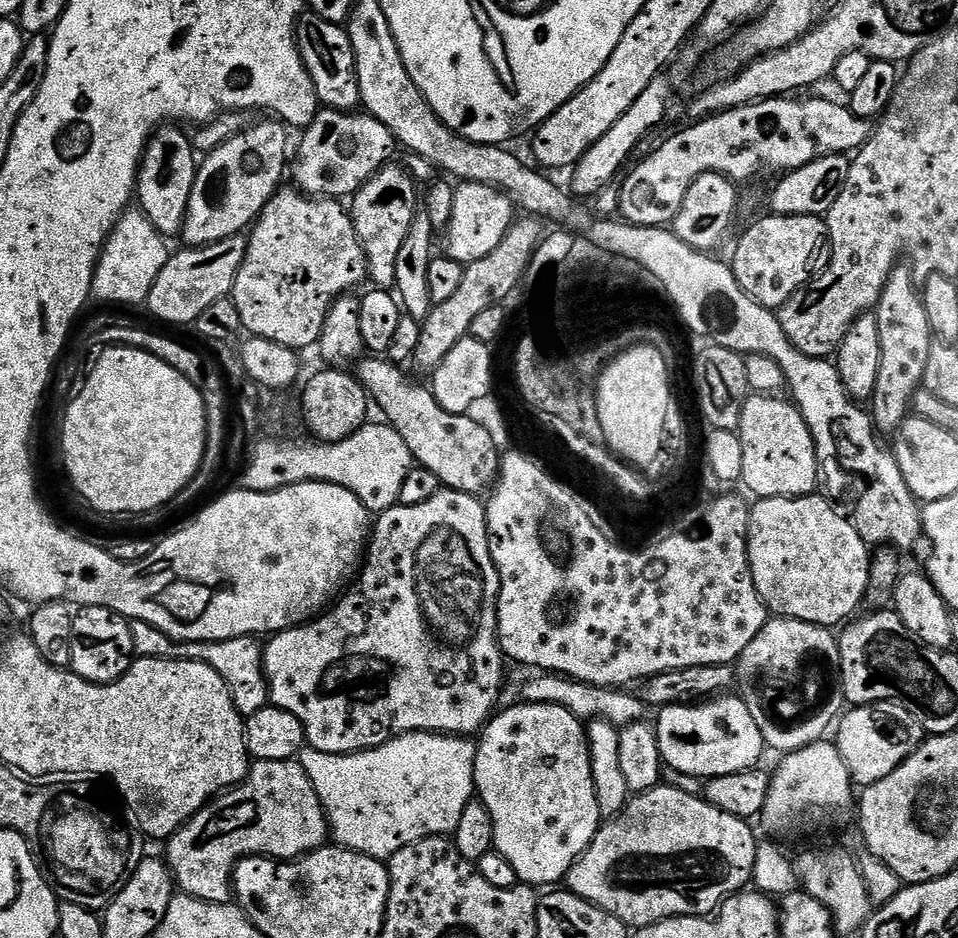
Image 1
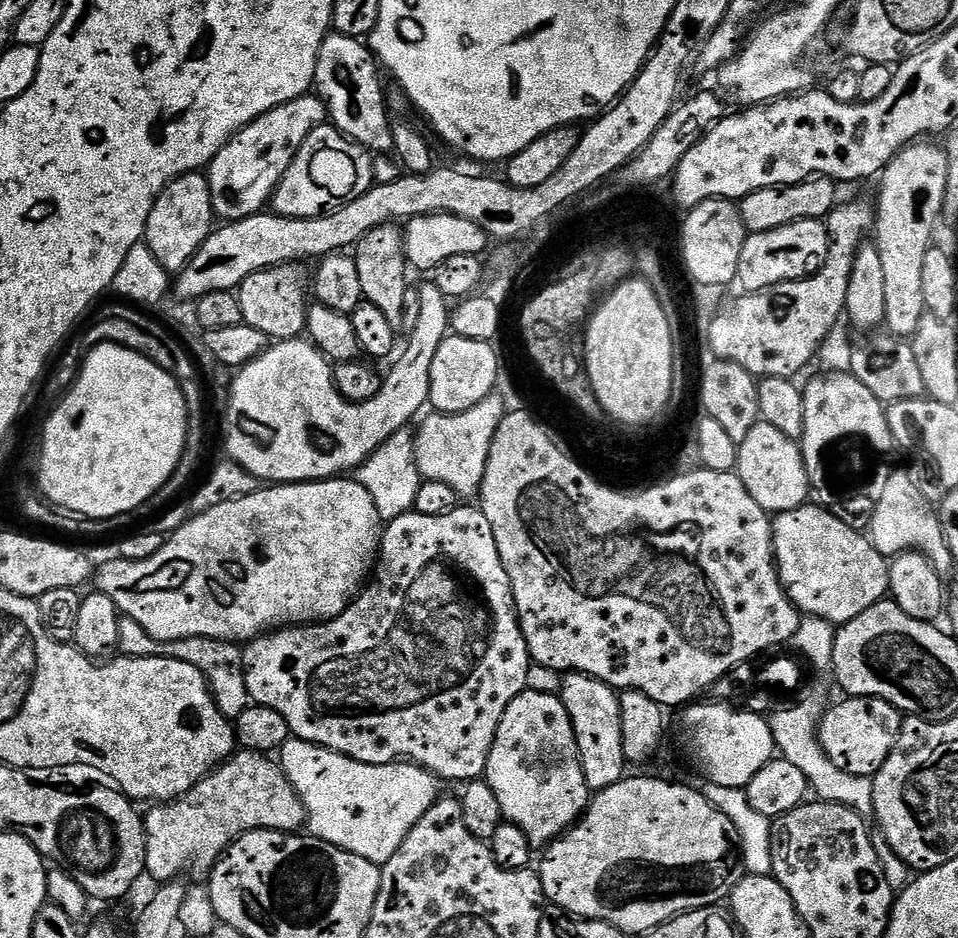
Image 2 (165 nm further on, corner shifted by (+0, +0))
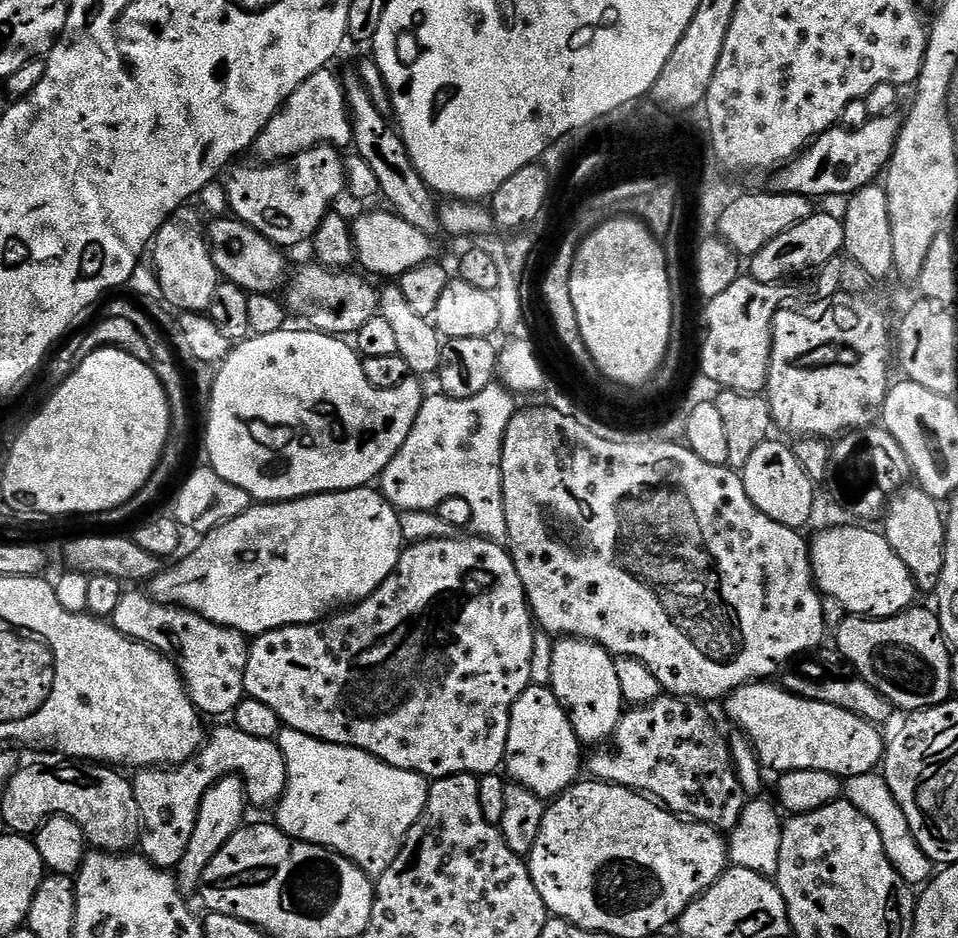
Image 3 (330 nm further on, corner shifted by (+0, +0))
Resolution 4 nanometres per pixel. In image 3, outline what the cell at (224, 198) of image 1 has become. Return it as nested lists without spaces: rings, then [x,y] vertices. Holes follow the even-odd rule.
[[[332,70],[316,72],[290,98],[284,101],[283,108],[274,114],[274,118],[262,130],[262,134],[256,139],[254,153],[256,152],[257,161],[260,162],[279,162],[281,160],[291,160],[292,157],[302,154],[311,148],[321,146],[331,146],[337,150],[344,150],[352,144],[352,119],[348,116],[348,103],[344,101],[344,90],[342,80],[339,75],[335,76]]]

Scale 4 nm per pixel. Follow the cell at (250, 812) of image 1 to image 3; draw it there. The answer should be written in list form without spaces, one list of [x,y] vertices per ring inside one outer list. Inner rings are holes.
[[[234,726],[228,728],[211,729],[206,743],[196,755],[190,757],[184,764],[177,764],[162,768],[146,768],[135,773],[132,780],[134,798],[138,802],[140,811],[140,823],[142,831],[138,841],[139,851],[144,859],[149,860],[156,868],[165,870],[175,869],[176,865],[182,862],[182,854],[186,854],[186,846],[190,846],[190,834],[194,834],[194,822],[196,811],[200,808],[202,798],[206,790],[213,788],[223,776],[239,776],[244,781],[244,791],[248,798],[249,805],[264,808],[275,805],[283,796],[288,785],[286,774],[286,758],[282,754],[279,743],[276,740],[266,738],[253,738],[251,734],[242,734]]]

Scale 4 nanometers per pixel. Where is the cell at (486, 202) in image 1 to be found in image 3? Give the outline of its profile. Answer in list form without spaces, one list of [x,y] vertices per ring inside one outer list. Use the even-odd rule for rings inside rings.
[[[383,211],[368,212],[365,216],[351,221],[352,242],[356,247],[356,259],[359,267],[364,267],[365,273],[373,272],[376,276],[388,276],[384,278],[399,278],[414,271],[421,264],[429,263],[433,259],[433,237],[410,226],[410,222],[406,222],[395,212]]]

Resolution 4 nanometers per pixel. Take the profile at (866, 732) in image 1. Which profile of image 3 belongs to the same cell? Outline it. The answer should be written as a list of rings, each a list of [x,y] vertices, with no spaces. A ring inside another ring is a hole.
[[[749,682],[743,688],[728,693],[723,701],[729,718],[740,727],[737,729],[752,743],[752,749],[765,769],[773,768],[776,774],[802,770],[828,771],[839,778],[847,778],[876,772],[881,767],[886,736],[880,733],[883,731],[877,725],[850,714],[850,710],[842,710],[826,702],[807,700],[786,691],[779,683],[768,683],[772,682]]]

